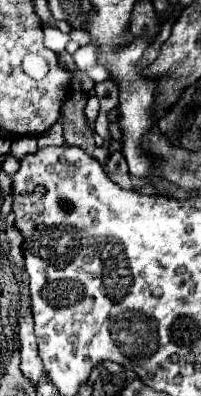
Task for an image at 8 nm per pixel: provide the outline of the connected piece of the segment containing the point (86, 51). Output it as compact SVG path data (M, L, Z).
M89 43L89 45L79 47L79 49L75 51L73 59L75 59L77 69L79 69L79 71L83 71L85 75L89 75L95 83L109 79L107 69L105 69L105 67L101 67L101 65L97 63L97 57L95 57L95 45L91 45L91 43Z

